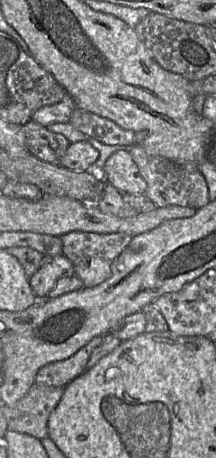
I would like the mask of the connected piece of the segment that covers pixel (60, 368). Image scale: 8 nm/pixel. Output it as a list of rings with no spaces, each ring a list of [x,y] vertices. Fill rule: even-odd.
[[[97,336],[70,358],[43,366],[36,374],[35,385],[66,387],[86,371],[92,352],[101,345],[102,341],[103,336]]]

